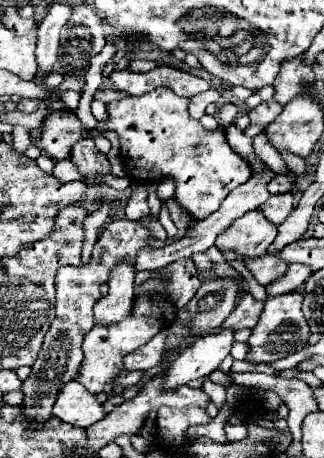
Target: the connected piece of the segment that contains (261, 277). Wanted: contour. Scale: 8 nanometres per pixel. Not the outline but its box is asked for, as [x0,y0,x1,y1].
[243,256,289,286]

